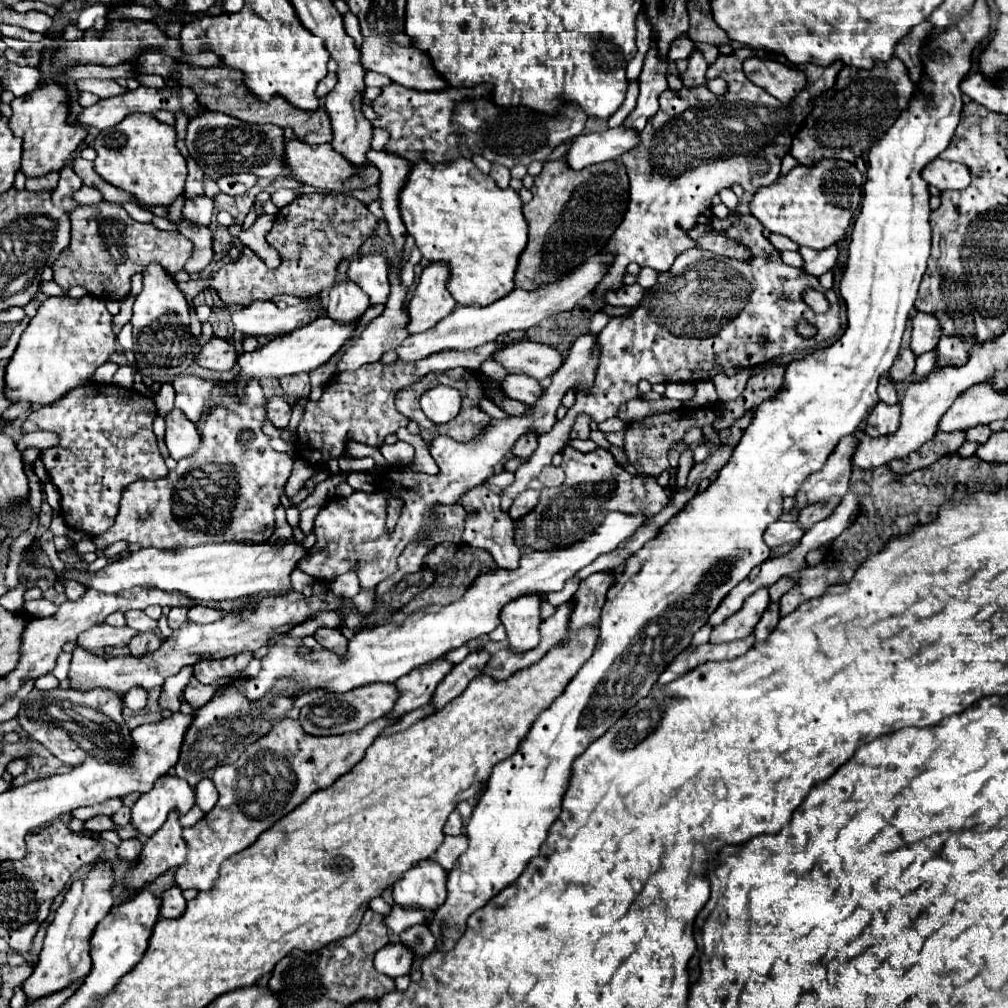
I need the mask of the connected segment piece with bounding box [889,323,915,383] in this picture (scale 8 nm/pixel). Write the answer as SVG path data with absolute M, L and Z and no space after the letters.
M911 323L909 327L905 329L905 335L903 335L903 341L901 341L901 351L897 355L897 363L893 363L891 371L889 371L889 377L899 383L899 381L907 381L913 371L915 371L915 355L909 347L909 341L911 341Z

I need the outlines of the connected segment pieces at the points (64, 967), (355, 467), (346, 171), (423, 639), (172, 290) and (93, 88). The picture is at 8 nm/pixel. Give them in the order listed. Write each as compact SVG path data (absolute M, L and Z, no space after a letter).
M99 861L95 869L91 869L83 879L71 883L61 907L55 913L53 923L47 927L43 951L39 955L35 971L23 985L29 1001L57 993L71 985L75 979L89 973L89 935L93 935L93 927L97 927L97 923L115 905L115 899L111 895L113 883L115 879L109 861Z
M371 457L351 460L341 458L338 460L338 462L341 473L344 473L346 470L370 473L371 469L375 467L375 462Z
M293 137L293 139L287 139L285 145L287 145L285 155L287 155L287 163L291 167L291 177L305 185L313 185L319 191L349 193L349 191L367 189L367 187L379 183L381 173L377 171L377 167L367 165L367 167L361 167L361 171L357 171L357 167L353 167L347 159L341 159L341 155L337 155L337 151L333 151L333 147L329 143L307 145L307 143L299 141L297 137Z
M611 511L607 513L607 517L603 519L603 523L597 527L593 535L581 539L581 543L575 543L573 547L565 547L561 551L525 551L521 555L521 565L515 571L497 569L479 575L473 587L469 587L469 591L465 591L465 595L457 603L445 607L421 607L421 611L415 611L409 617L391 619L389 623L357 631L355 637L349 641L345 655L337 655L325 649L299 655L295 647L273 645L269 647L269 653L261 659L259 675L251 677L247 683L241 685L241 695L245 695L249 703L261 701L271 693L275 681L283 677L289 679L289 685L285 691L279 691L277 695L285 695L291 699L319 689L329 693L347 693L355 687L363 687L377 681L395 683L399 677L407 675L415 667L445 657L445 653L459 649L461 645L481 635L491 633L495 627L501 625L499 613L501 607L505 607L509 601L521 595L551 593L563 589L565 581L571 575L587 567L599 555L613 551L621 541L631 537L635 529L639 529L643 523L645 523L645 515L627 515L627 513Z
M151 263L143 271L143 291L137 295L133 307L133 353L135 367L143 375L151 375L155 381L173 381L177 375L183 375L185 369L197 357L197 337L189 331L189 303L179 291L173 275Z
M79 79L77 81L77 89L79 91L89 91L99 95L101 99L105 97L115 97L121 95L123 91L127 91L125 87L121 87L117 81L109 81L109 79Z

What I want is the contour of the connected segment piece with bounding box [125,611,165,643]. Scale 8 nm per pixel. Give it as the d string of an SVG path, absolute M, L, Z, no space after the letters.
M127 611L125 617L127 617L127 625L129 627L133 627L137 631L155 631L155 635L161 639L161 643L165 641L165 635L159 631L157 621L147 617L143 611Z

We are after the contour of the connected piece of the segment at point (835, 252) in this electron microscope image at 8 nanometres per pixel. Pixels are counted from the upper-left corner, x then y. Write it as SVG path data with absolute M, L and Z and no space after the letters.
M803 246L799 249L799 253L805 259L803 271L807 271L815 277L833 269L837 259L839 259L839 249L837 247L829 247L829 251L809 251L809 247Z

